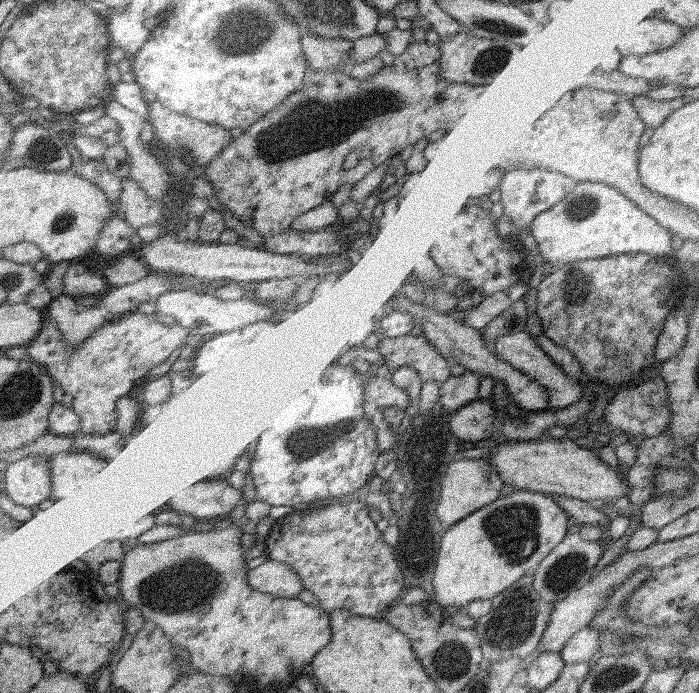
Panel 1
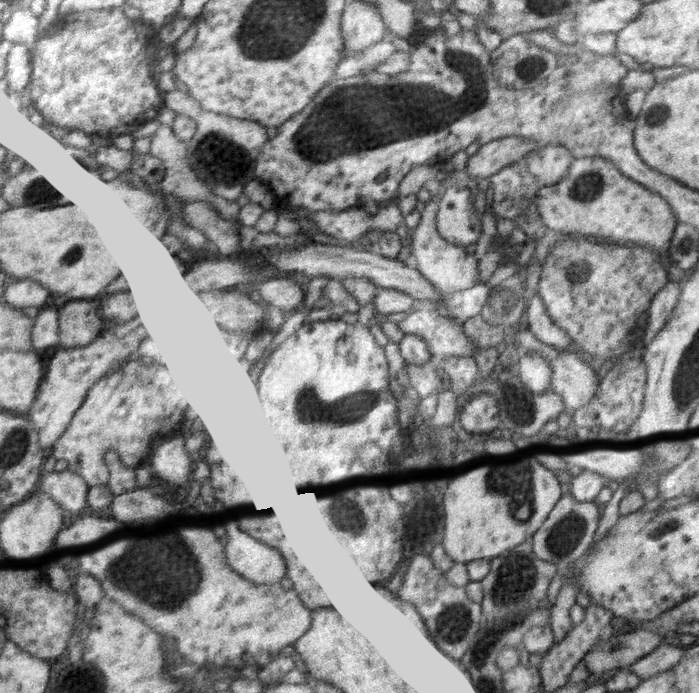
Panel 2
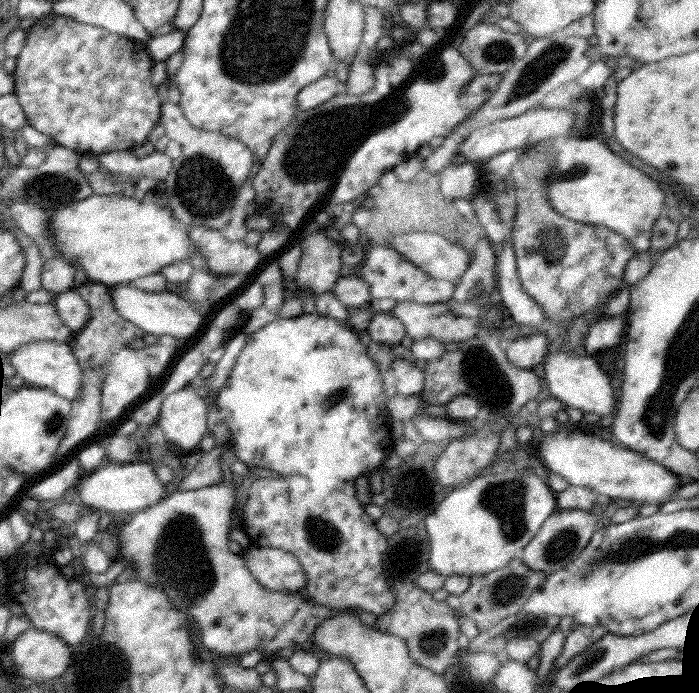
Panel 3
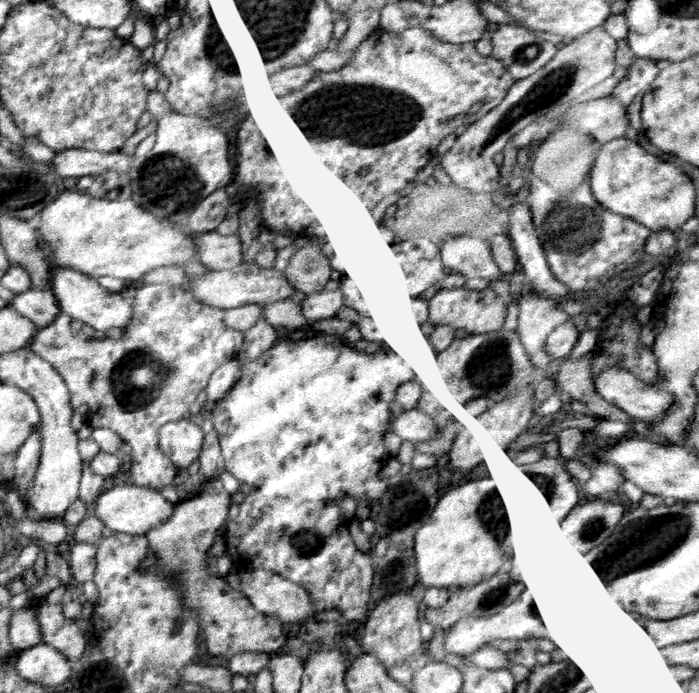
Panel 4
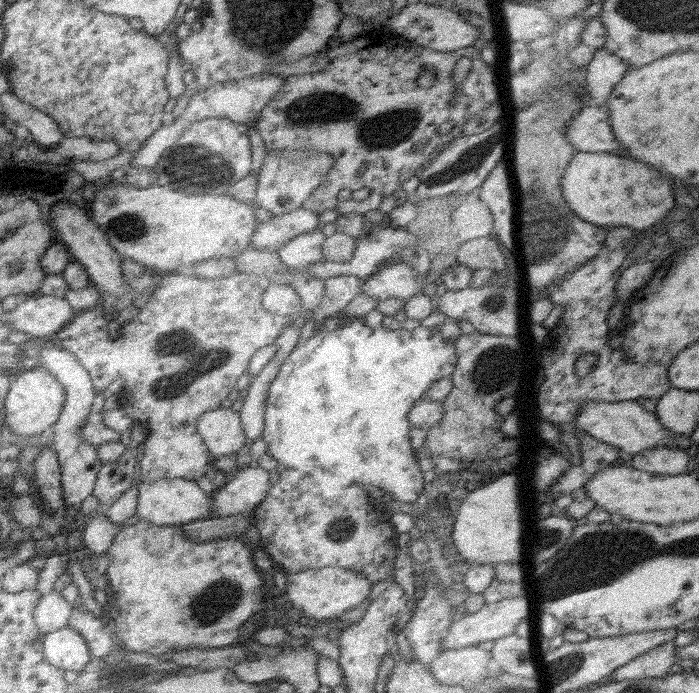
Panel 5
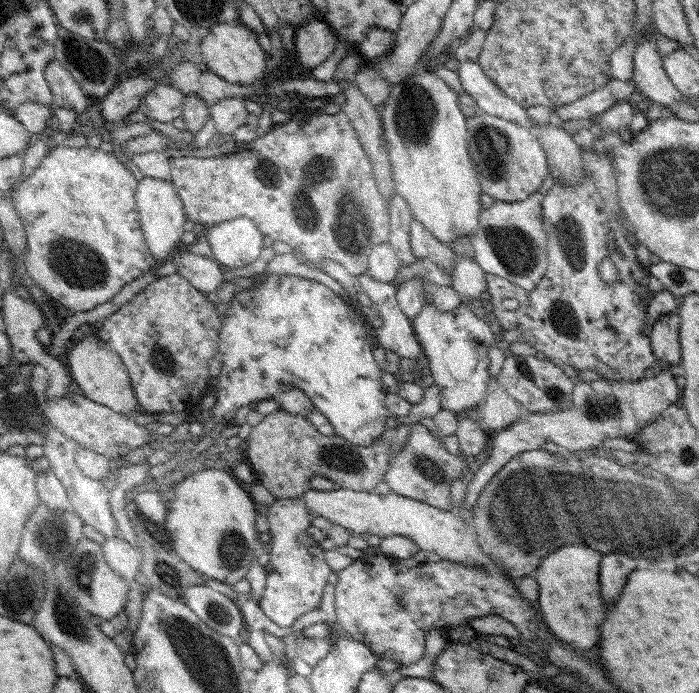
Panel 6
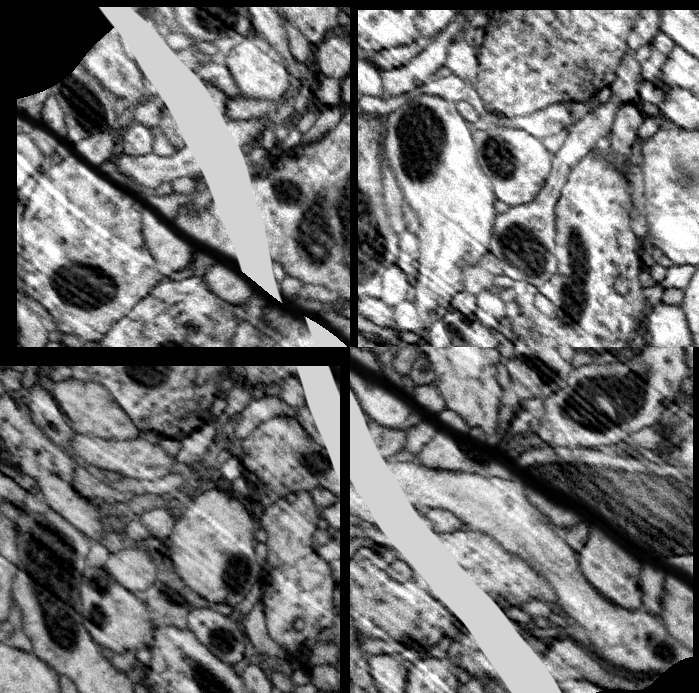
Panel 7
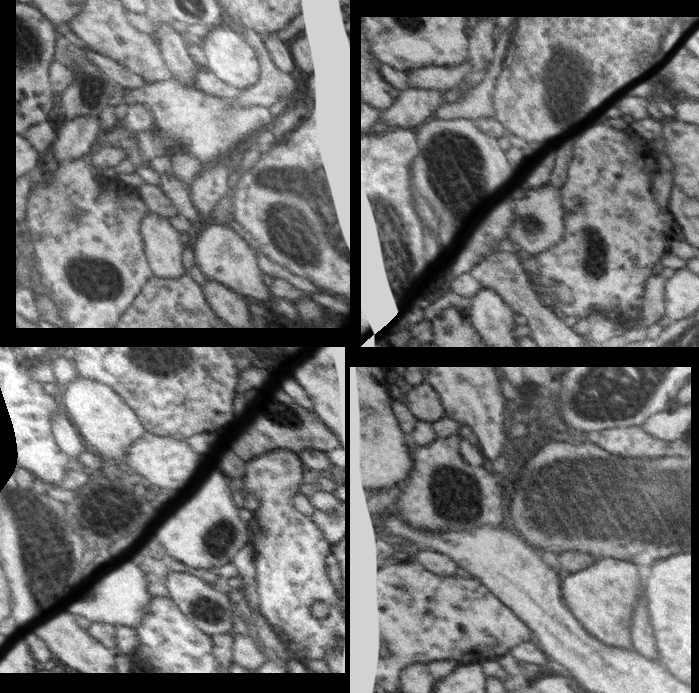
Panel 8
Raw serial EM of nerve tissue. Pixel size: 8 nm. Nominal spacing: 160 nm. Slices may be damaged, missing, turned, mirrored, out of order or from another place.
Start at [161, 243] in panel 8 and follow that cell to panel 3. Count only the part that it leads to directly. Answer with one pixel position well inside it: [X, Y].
[131, 487]

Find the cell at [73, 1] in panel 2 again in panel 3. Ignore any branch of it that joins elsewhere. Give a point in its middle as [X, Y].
[111, 12]

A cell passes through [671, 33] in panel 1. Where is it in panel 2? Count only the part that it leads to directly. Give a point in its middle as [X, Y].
[610, 14]

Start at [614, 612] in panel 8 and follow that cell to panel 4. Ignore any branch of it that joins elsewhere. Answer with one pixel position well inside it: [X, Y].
[628, 181]

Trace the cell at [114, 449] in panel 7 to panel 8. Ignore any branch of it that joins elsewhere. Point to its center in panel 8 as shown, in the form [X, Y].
[166, 462]

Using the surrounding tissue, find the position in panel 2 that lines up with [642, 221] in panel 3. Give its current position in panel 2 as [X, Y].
[665, 233]

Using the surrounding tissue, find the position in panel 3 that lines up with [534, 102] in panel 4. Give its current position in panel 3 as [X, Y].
[505, 99]

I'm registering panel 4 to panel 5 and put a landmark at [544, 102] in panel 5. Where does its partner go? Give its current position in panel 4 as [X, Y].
[581, 91]

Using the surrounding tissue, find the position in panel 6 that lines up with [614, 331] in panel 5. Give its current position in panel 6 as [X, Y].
[429, 621]

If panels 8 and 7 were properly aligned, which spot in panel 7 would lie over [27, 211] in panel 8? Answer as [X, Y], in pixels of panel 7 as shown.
[28, 224]

